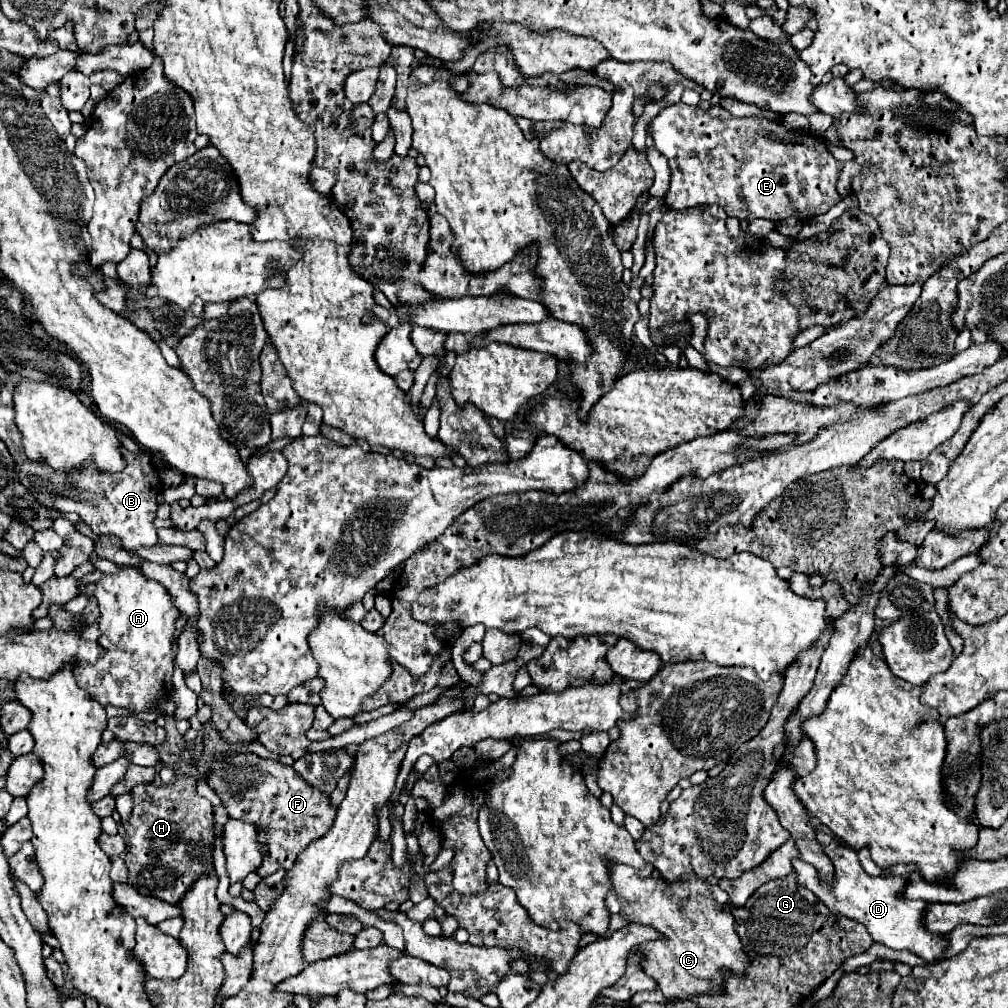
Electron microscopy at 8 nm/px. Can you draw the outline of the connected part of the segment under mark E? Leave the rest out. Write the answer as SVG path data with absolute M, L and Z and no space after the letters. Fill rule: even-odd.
M681 102L661 110L651 120L649 130L653 132L655 148L671 166L671 188L665 200L675 210L695 204L719 204L727 216L735 216L739 220L767 218L771 222L781 222L789 216L809 220L825 214L831 206L841 202L841 194L835 184L843 170L843 162L835 160L825 148L825 140L811 132L789 132L783 124L765 118L719 118L719 106L703 110Z

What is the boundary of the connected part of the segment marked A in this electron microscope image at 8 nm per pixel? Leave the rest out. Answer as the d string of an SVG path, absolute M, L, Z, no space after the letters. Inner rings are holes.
M125 566L125 572L107 574L97 582L95 598L101 610L99 644L107 652L97 666L81 662L73 668L77 684L103 706L113 704L131 712L161 712L157 702L171 692L171 676L175 670L175 654L171 650L177 630L175 620L179 616L169 592L159 582L145 580L137 568Z

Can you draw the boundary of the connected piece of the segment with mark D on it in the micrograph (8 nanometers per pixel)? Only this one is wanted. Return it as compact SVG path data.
M817 830L817 836L825 848L825 854L833 860L835 878L831 886L821 884L813 866L797 858L793 860L793 870L799 874L801 886L809 888L833 914L841 914L861 922L875 942L881 942L893 950L909 950L919 958L923 958L925 962L937 962L943 958L949 940L943 934L935 934L925 928L925 910L929 904L925 900L903 898L903 890L907 888L909 878L893 876L893 874L883 874L879 878L873 878L861 868L857 852L851 846L847 846L837 836L823 830Z

